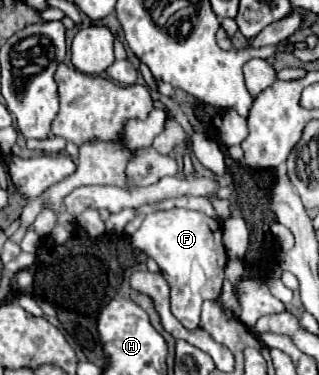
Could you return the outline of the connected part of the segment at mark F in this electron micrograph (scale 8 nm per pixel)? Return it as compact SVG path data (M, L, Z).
M179 207L155 211L147 215L141 227L131 235L131 243L141 249L147 257L157 261L163 279L169 283L171 313L183 327L197 329L199 309L205 299L217 303L229 319L237 319L237 315L229 307L221 305L221 287L225 277L223 271L227 265L227 253L221 241L221 227L213 217L201 211L189 211Z

